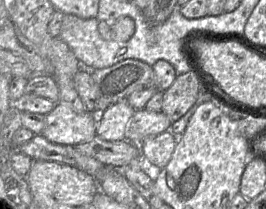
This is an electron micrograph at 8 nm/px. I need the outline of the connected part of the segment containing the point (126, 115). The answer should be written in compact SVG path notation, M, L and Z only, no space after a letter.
M121 100L104 110L96 135L106 141L125 140L125 130L135 110L127 100Z

